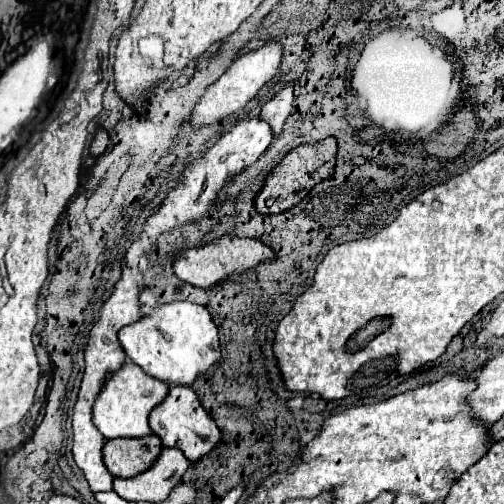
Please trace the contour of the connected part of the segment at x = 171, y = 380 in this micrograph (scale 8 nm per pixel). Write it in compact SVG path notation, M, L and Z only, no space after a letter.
M188 301L166 303L156 307L154 313L142 317L132 325L122 327L118 339L126 355L138 367L142 367L144 373L168 385L192 387L200 375L204 375L222 359L216 323L202 305Z

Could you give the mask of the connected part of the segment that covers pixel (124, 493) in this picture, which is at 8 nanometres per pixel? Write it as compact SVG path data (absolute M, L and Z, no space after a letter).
M162 449L158 461L146 473L132 479L114 479L114 491L126 501L162 503L180 483L190 461L178 449Z

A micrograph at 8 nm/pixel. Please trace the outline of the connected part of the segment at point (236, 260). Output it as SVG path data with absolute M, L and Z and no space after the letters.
M224 235L222 239L218 239L214 243L184 251L184 255L180 259L176 259L176 263L174 263L174 273L178 275L178 279L182 279L198 289L212 289L214 285L218 285L220 281L224 281L232 275L246 273L246 271L256 269L256 267L264 265L266 261L270 263L274 259L276 259L274 249L270 249L268 245L264 245L256 239L240 239L240 237Z

